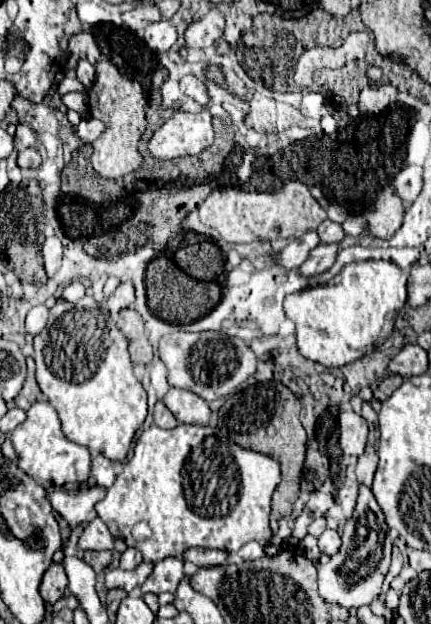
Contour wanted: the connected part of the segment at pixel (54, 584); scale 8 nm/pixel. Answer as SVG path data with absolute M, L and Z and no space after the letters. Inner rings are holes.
M52 563L40 583L42 599L46 603L56 603L66 593L66 585L68 585L68 579L66 579L62 563Z

